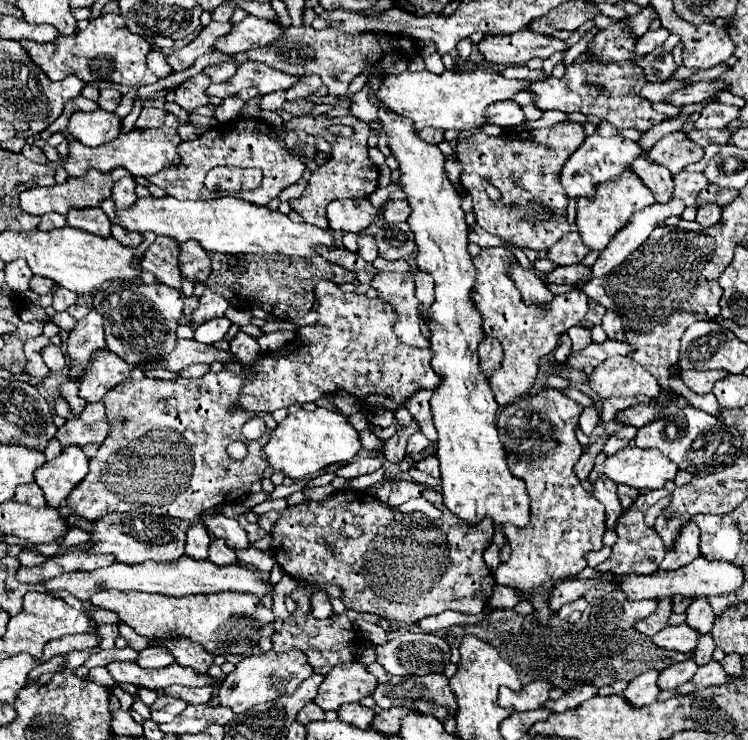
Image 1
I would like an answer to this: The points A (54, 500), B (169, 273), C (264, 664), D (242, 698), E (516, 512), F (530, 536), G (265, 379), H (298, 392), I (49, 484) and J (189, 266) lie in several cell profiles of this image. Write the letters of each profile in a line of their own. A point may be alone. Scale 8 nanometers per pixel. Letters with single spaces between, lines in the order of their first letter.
A I
B
C D
E
F
G H
J

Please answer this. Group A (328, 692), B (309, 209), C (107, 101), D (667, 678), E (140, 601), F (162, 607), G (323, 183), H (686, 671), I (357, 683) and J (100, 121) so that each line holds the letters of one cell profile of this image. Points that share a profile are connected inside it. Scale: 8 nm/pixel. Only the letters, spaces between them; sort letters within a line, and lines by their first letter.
A I
B G
C
D H
E F
J

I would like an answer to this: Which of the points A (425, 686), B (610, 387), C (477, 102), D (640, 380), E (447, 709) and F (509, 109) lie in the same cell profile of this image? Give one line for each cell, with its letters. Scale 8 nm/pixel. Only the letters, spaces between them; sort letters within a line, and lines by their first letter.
A E
B D
C
F

